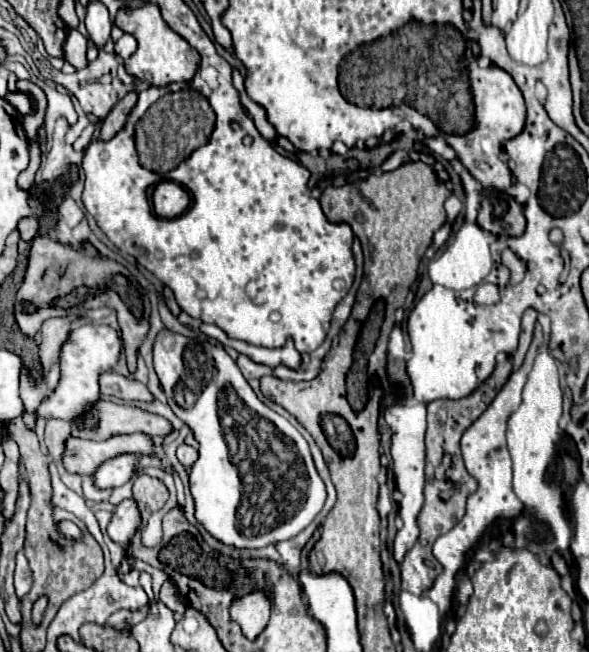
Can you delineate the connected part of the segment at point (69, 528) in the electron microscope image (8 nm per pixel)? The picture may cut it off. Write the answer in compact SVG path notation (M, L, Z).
M63 520L63 522L59 524L59 532L61 532L63 536L67 536L67 538L73 538L73 540L81 538L81 530L79 530L79 526L77 526L75 522L69 522L69 520Z

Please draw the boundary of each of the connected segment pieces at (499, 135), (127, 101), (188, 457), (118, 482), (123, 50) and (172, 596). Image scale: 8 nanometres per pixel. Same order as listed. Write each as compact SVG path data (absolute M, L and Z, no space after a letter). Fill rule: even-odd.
M466 47L465 50L465 64L465 68L469 70L471 90L475 96L477 126L465 136L445 134L443 140L455 150L457 158L473 174L473 178L483 184L483 188L507 190L513 184L513 176L511 176L511 170L507 168L507 164L499 156L503 150L503 142L507 138L515 138L515 134L521 134L521 130L525 126L525 102L523 102L519 86L503 68L493 64L487 68L481 68L477 59L470 53L470 47Z
M127 92L125 98L121 98L121 100L111 108L111 112L105 116L103 126L101 126L101 134L99 134L101 140L113 138L113 136L123 128L125 118L127 118L127 114L131 112L131 108L135 106L135 102L137 102L137 92Z
M181 444L179 448L177 448L177 458L181 460L181 464L185 466L185 468L191 468L193 464L195 464L195 460L197 460L197 448L193 448L193 446L189 446L189 444Z
M121 454L117 458L109 458L107 462L103 462L103 466L99 466L99 470L95 470L93 484L99 490L117 488L123 486L127 480L131 480L133 472L135 472L135 456Z
M123 34L117 42L115 42L115 52L125 60L129 58L133 52L137 50L137 40L131 34Z
M167 580L167 582L163 584L159 598L161 598L161 602L163 602L167 608L171 608L171 610L177 612L177 614L183 614L183 610L187 608L185 602L177 596L177 590L175 590L175 586L171 584L171 580Z

